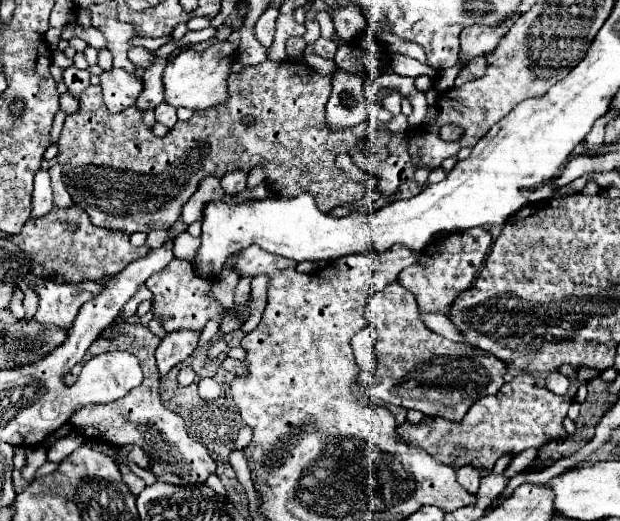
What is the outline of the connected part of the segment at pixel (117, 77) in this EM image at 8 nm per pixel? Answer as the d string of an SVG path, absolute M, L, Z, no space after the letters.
M112 69L100 75L100 87L104 103L112 113L118 113L136 103L140 91L144 89L142 79L128 73L126 69Z

